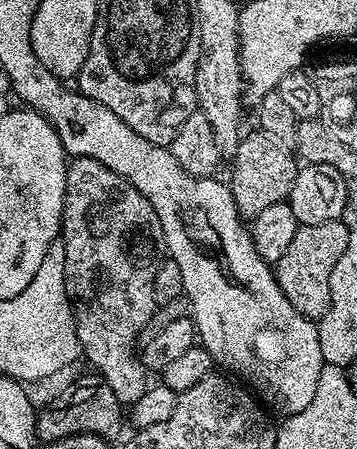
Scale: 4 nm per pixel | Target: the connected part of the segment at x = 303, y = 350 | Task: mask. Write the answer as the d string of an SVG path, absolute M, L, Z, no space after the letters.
M41 69L38 72L37 80L33 83L32 110L48 119L49 124L59 133L59 141L66 156L73 159L94 159L107 165L107 169L119 173L127 182L135 185L135 189L139 189L139 193L143 193L147 201L151 201L151 209L155 209L155 217L159 217L159 225L163 225L168 258L173 259L183 273L184 298L189 304L200 346L211 353L218 368L226 367L221 369L226 372L234 371L229 373L238 380L246 379L241 381L252 388L256 398L266 408L274 407L281 417L303 413L303 409L307 409L307 405L311 405L315 397L323 366L317 323L299 314L291 301L283 297L283 289L279 289L274 268L265 263L259 253L255 253L246 220L237 212L235 197L228 182L221 180L220 183L220 178L217 177L187 174L183 165L175 161L169 147L160 147L147 141L147 137L139 137L139 133L119 121L119 117L115 117L111 109L100 107L95 100L66 85L50 71Z

